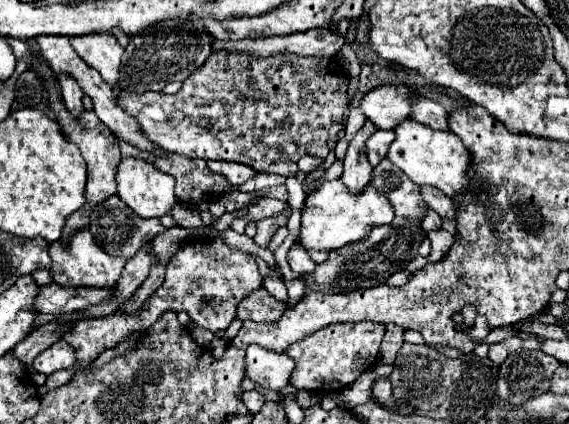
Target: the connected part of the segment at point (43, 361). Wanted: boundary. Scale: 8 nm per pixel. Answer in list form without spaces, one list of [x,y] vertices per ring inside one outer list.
[[[57,340],[57,344],[49,346],[41,354],[37,354],[37,358],[33,362],[33,368],[37,372],[43,372],[43,374],[49,376],[57,370],[71,368],[73,364],[75,364],[75,350],[65,340]]]

